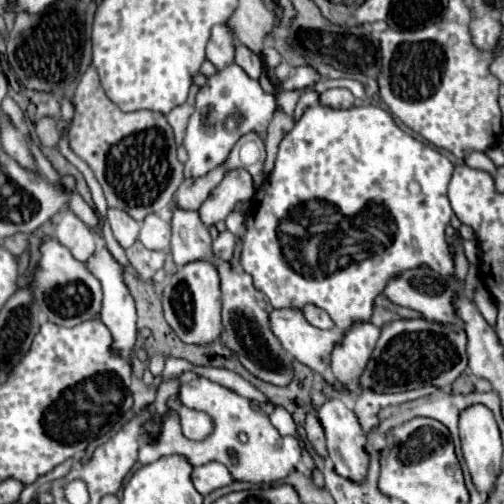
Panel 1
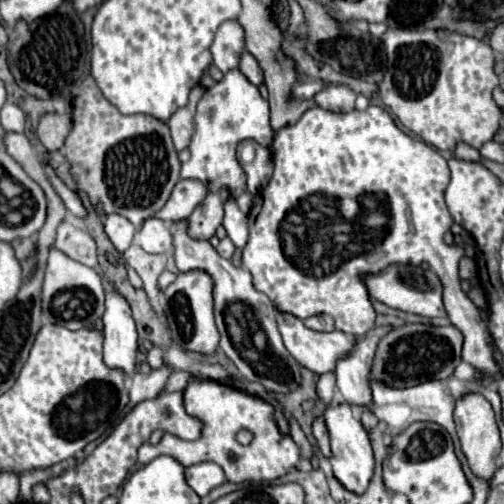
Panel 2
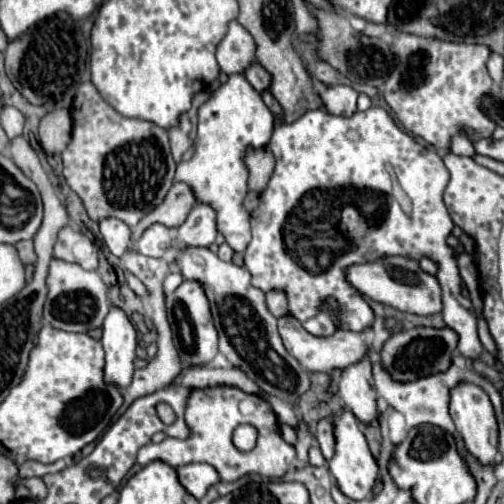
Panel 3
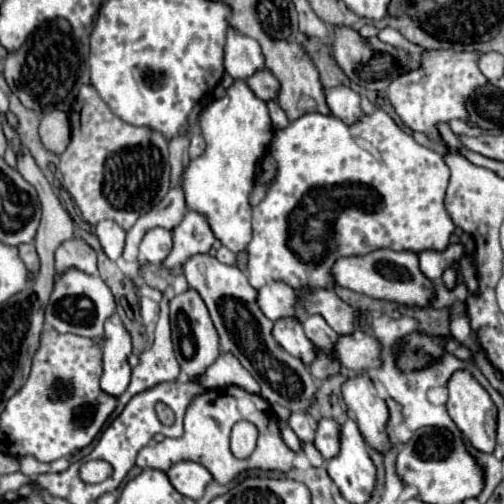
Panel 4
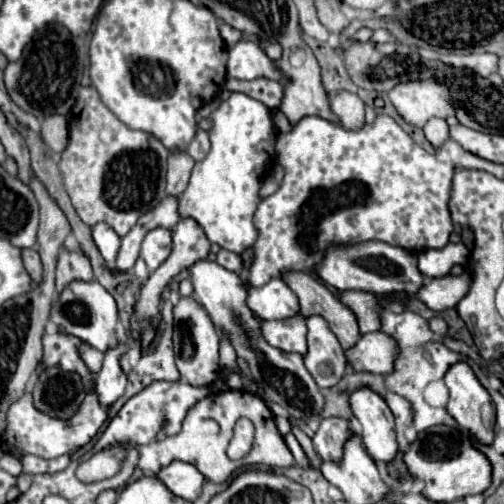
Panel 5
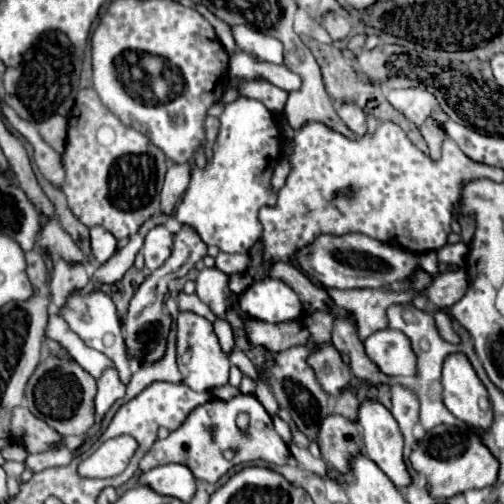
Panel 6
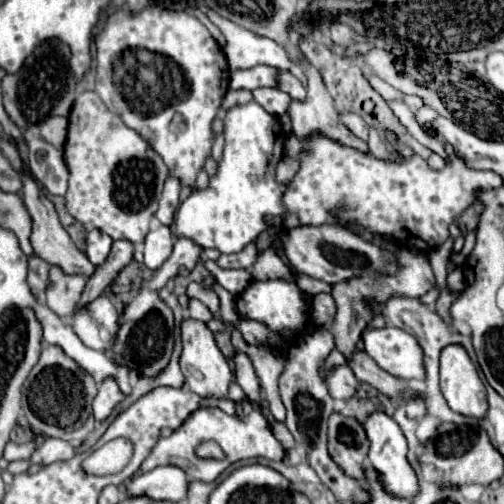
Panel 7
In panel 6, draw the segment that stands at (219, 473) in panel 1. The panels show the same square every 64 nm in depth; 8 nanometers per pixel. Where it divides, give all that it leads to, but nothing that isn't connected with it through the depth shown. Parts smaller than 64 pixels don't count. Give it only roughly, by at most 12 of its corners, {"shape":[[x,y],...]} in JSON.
{"shape":[[182,464],[144,472],[140,486],[160,496],[190,502],[196,490],[192,472]]}

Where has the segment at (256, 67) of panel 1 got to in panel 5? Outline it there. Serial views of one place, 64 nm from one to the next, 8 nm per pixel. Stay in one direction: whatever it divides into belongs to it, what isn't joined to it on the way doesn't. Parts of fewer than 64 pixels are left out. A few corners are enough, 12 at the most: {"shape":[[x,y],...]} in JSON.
{"shape":[[226,78],[224,88],[244,92],[278,110],[284,88],[274,80]]}

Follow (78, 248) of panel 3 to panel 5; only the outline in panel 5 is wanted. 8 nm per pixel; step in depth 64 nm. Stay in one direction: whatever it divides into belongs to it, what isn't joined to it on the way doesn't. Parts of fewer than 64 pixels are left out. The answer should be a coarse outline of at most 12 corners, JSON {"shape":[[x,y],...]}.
{"shape":[[62,248],[56,266],[56,290],[74,280],[90,282],[92,266],[80,250]]}

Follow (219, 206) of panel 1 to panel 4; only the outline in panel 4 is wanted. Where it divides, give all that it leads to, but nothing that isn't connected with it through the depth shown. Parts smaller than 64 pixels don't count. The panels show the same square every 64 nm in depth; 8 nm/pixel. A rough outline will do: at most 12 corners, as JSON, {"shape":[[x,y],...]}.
{"shape":[[186,212],[162,270],[176,270],[214,244],[204,216]]}

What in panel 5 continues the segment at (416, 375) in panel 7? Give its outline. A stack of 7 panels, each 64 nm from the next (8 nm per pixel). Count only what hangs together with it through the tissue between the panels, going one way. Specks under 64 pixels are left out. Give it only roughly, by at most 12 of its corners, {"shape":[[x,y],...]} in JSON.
{"shape":[[378,330],[346,356],[356,372],[392,374],[398,342]]}

